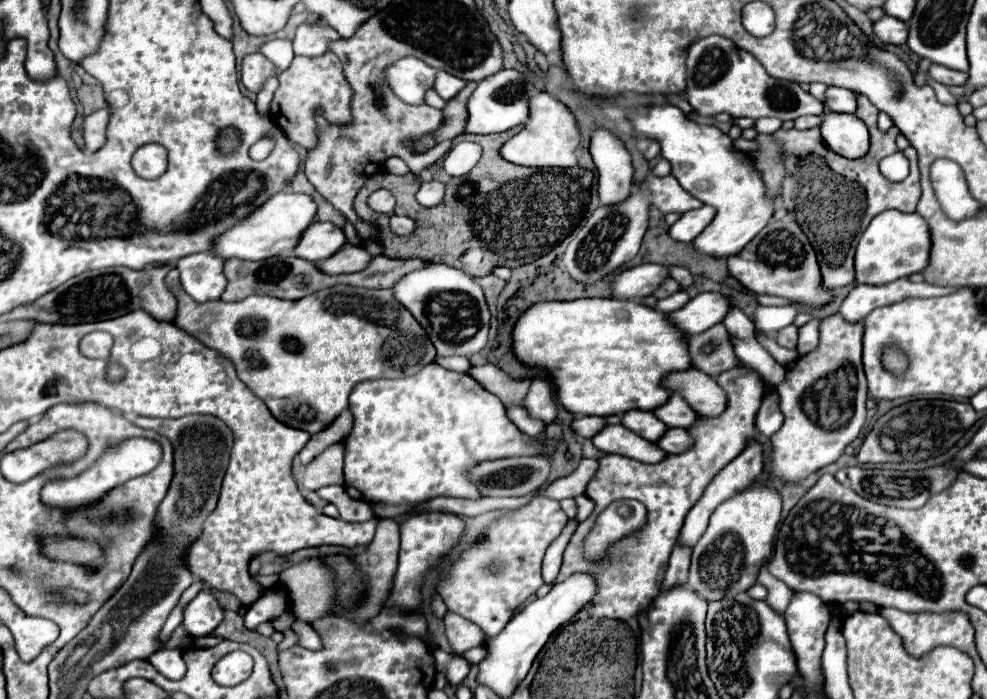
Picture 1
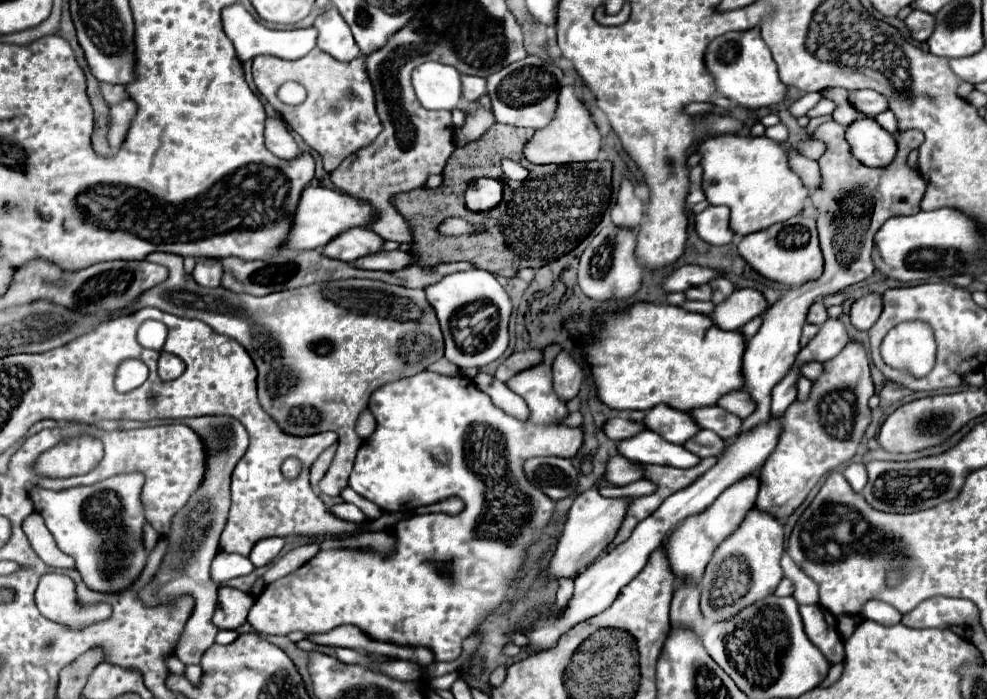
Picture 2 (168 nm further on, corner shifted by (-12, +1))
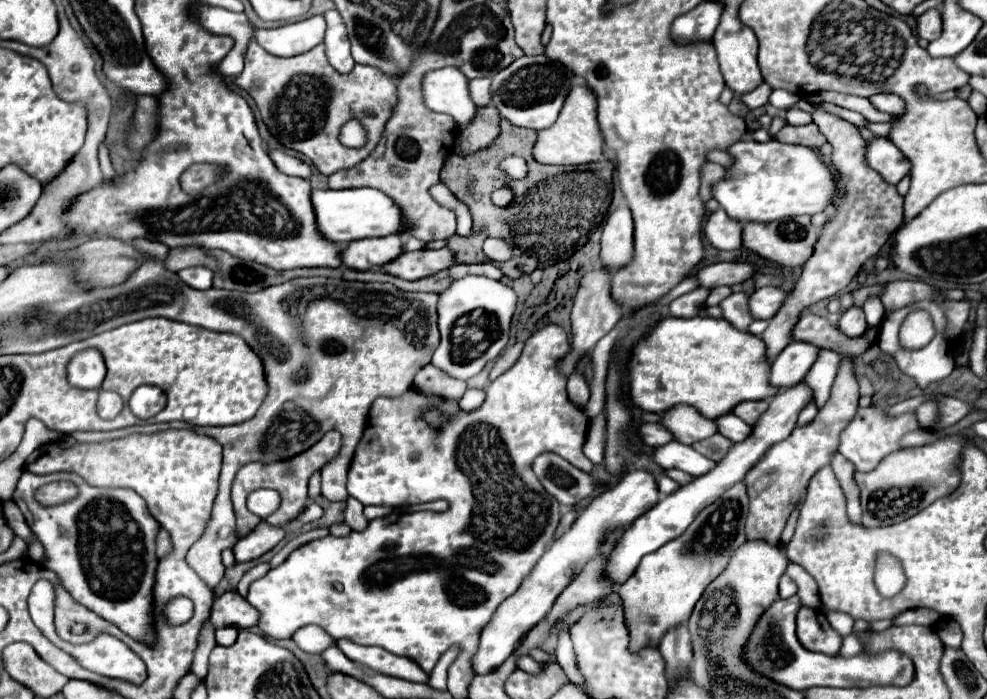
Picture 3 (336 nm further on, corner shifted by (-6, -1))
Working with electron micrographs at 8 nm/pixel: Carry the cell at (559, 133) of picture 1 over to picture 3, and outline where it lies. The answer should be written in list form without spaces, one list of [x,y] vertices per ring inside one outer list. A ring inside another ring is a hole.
[[[576,85],[566,97],[556,123],[544,131],[538,131],[538,141],[532,155],[536,161],[546,165],[580,165],[600,161],[602,147],[604,139],[596,121],[596,95],[586,85]]]

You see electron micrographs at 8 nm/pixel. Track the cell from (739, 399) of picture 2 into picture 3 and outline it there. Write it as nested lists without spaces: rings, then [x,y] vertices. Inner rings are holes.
[[[764,399],[764,401],[744,401],[742,405],[738,405],[734,409],[734,415],[744,419],[748,425],[756,425],[756,421],[760,419],[760,415],[766,409],[768,409],[768,399]]]

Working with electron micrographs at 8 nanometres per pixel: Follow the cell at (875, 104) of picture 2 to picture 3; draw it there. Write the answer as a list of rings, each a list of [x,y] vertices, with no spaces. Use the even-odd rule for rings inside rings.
[[[878,93],[874,97],[870,97],[872,105],[876,105],[876,109],[892,113],[894,117],[900,117],[906,113],[906,103],[902,97],[894,95],[894,93]]]

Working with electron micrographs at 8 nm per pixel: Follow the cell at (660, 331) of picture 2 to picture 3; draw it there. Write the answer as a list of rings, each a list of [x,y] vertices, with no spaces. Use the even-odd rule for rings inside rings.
[[[666,317],[640,341],[628,363],[630,399],[644,411],[664,413],[674,405],[692,405],[704,417],[716,419],[734,411],[742,401],[774,397],[780,389],[770,383],[770,361],[762,337],[734,329],[714,317]]]

